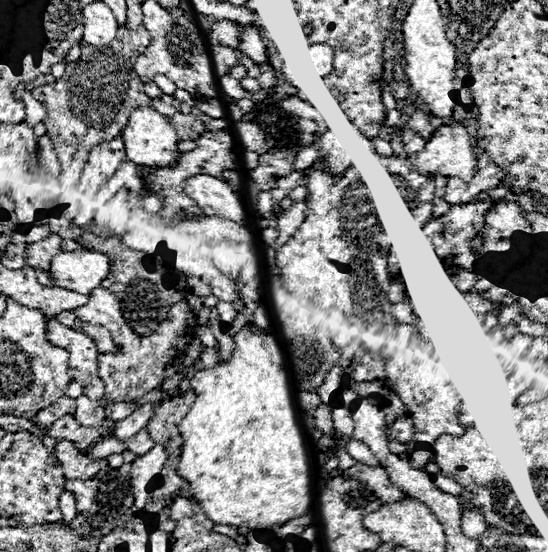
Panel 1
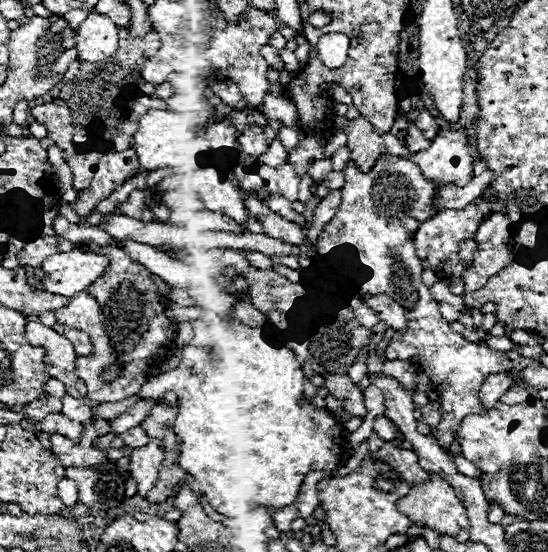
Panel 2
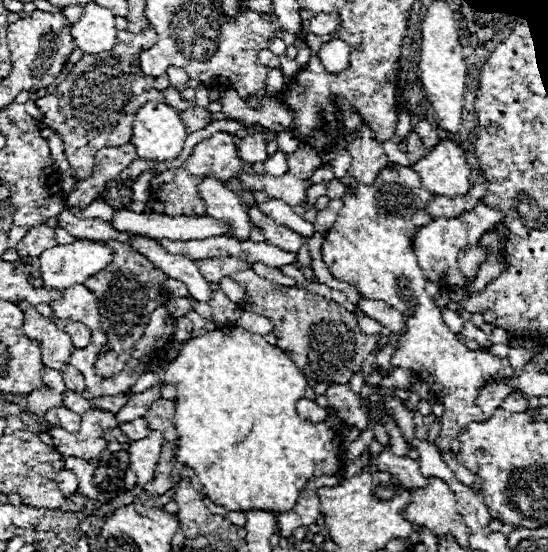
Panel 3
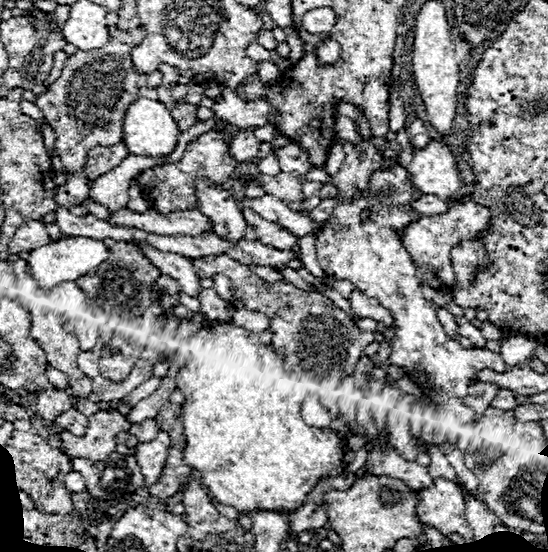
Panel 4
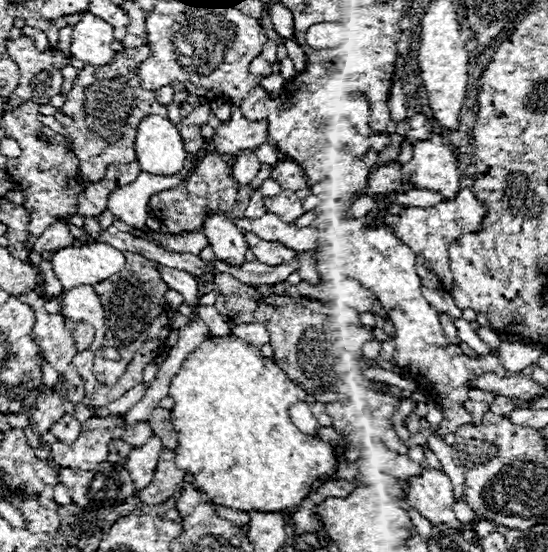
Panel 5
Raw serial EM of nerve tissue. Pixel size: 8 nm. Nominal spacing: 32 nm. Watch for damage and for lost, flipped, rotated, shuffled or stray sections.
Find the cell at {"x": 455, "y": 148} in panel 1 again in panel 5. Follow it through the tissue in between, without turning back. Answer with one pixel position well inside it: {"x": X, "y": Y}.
{"x": 434, "y": 168}

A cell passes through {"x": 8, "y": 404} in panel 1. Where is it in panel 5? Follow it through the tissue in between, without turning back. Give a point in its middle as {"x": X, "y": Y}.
{"x": 0, "y": 339}

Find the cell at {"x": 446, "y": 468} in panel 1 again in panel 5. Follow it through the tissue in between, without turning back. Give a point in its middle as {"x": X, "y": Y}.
{"x": 509, "y": 480}

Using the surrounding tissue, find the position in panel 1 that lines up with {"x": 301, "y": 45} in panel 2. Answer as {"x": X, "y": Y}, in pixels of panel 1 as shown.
{"x": 264, "y": 70}

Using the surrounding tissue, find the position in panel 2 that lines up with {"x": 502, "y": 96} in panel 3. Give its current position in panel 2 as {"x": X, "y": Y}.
{"x": 501, "y": 89}

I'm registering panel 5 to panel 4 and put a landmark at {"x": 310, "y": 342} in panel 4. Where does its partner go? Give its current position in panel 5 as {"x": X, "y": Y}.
{"x": 312, "y": 353}

